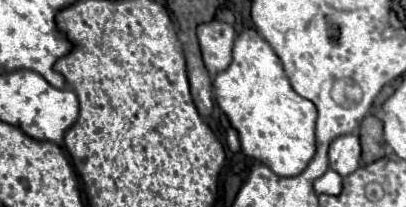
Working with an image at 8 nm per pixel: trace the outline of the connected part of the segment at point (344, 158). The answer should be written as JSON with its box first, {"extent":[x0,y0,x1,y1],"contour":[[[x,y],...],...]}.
{"extent":[328,135,360,177],"contour":[[[342,135],[330,143],[328,151],[330,169],[346,177],[360,167],[360,141],[358,135]]]}

